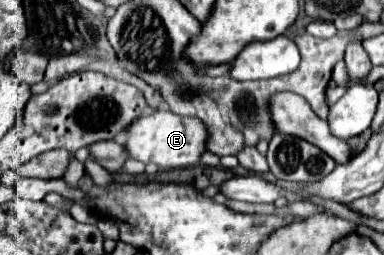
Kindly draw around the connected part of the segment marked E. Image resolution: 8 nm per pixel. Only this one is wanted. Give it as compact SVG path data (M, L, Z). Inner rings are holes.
M156 110L148 116L138 118L130 126L130 134L124 146L130 158L136 158L144 164L154 162L160 168L186 168L200 162L202 154L206 152L206 142L208 142L208 128L200 118L178 116L170 110Z

